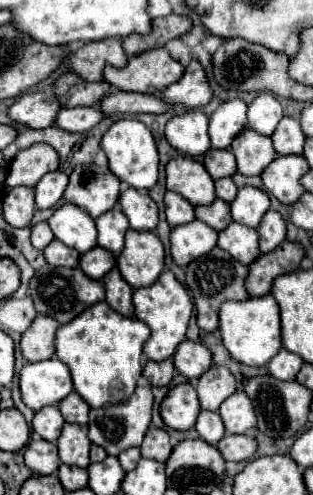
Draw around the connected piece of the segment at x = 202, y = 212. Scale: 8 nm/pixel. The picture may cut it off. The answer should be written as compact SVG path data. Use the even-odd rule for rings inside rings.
M216 198L210 206L196 206L196 218L206 222L208 226L212 226L214 230L224 230L226 226L232 224L232 216L230 216L230 204L222 202L220 198Z

